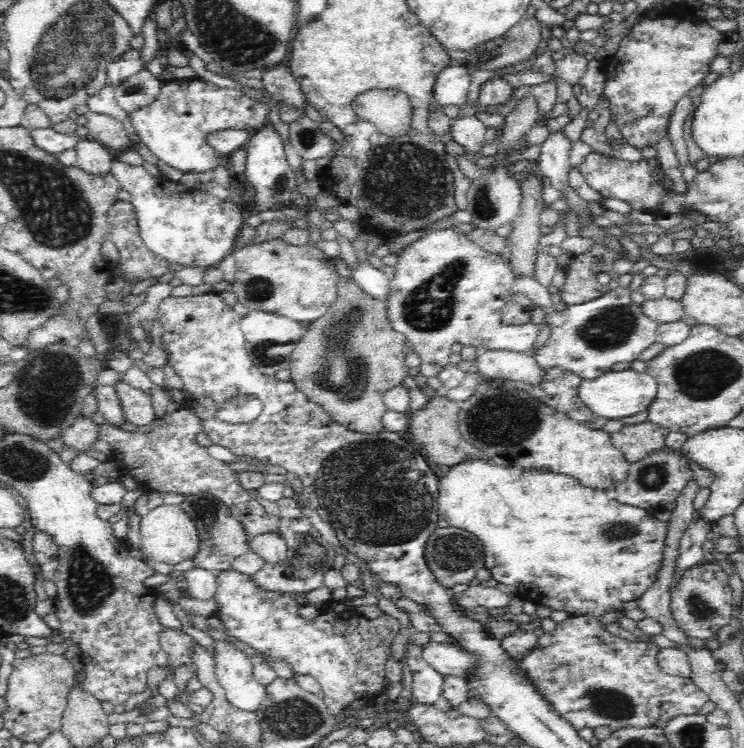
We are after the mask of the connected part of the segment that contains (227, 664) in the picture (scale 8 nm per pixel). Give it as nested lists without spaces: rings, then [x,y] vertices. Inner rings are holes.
[[[215,640],[213,646],[215,648],[215,675],[227,702],[238,712],[256,713],[265,699],[266,687],[253,679],[252,660],[228,641]]]

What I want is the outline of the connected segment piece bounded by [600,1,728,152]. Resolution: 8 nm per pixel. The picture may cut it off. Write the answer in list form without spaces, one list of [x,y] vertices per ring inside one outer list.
[[[683,1],[662,11],[659,18],[644,17],[636,22],[628,34],[622,36],[614,56],[600,60],[600,71],[605,78],[603,97],[606,98],[610,118],[618,126],[623,139],[638,151],[644,152],[646,148],[656,150],[660,140],[670,137],[670,129],[675,127],[673,118],[676,103],[712,74],[710,64],[719,55],[719,44],[727,42],[728,34],[706,21],[706,18],[694,14],[692,6]]]

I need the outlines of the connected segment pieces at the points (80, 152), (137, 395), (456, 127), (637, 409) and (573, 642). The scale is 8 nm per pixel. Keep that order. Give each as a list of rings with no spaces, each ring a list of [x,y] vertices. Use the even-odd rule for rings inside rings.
[[[82,141],[76,148],[78,168],[94,177],[106,178],[111,174],[112,152],[96,141]]]
[[[122,380],[116,381],[113,386],[120,401],[120,409],[122,409],[122,417],[125,422],[136,426],[146,426],[152,420],[156,420],[157,416],[154,415],[150,394],[148,395],[143,390],[134,388]]]
[[[456,116],[451,118],[451,133],[453,140],[466,148],[468,153],[474,153],[483,146],[487,128],[476,116]]]
[[[632,369],[610,371],[596,380],[583,380],[579,396],[588,410],[595,416],[610,420],[622,420],[647,412],[657,397],[658,383],[650,374],[639,373]]]
[[[570,616],[558,623],[550,633],[544,633],[536,648],[518,660],[530,680],[541,688],[541,693],[576,728],[596,728],[606,725],[612,730],[630,726],[648,726],[664,728],[669,720],[682,715],[701,712],[701,707],[709,700],[708,695],[698,688],[690,677],[667,675],[656,663],[659,647],[649,640],[632,643],[622,640],[607,631],[598,620],[590,616]]]

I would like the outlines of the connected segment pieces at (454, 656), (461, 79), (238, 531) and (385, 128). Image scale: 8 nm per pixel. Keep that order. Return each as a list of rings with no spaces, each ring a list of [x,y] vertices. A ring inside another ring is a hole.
[[[429,641],[420,649],[422,652],[419,653],[419,658],[424,659],[443,676],[453,674],[463,677],[463,670],[471,662],[470,655],[466,655],[464,651],[456,649],[450,643]]]
[[[447,65],[438,73],[434,85],[435,100],[442,106],[448,104],[461,106],[468,102],[466,95],[468,94],[469,84],[470,76],[464,65]]]
[[[208,492],[186,495],[184,502],[179,505],[198,526],[198,533],[202,540],[202,550],[193,558],[194,568],[217,573],[230,570],[230,564],[234,558],[238,558],[244,551],[248,550],[246,532],[244,526],[239,522],[237,513],[228,509],[218,497]]]
[[[396,89],[365,92],[353,104],[358,118],[374,124],[377,130],[396,138],[403,136],[413,120],[413,108],[408,95]]]

